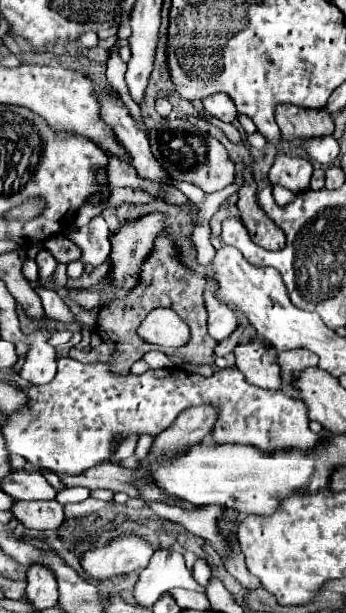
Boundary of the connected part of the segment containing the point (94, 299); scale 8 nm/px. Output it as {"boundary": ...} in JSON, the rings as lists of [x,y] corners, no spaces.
{"boundary":[[[78,292],[74,294],[74,302],[78,302],[84,308],[94,308],[100,304],[100,294],[98,292]]]}

